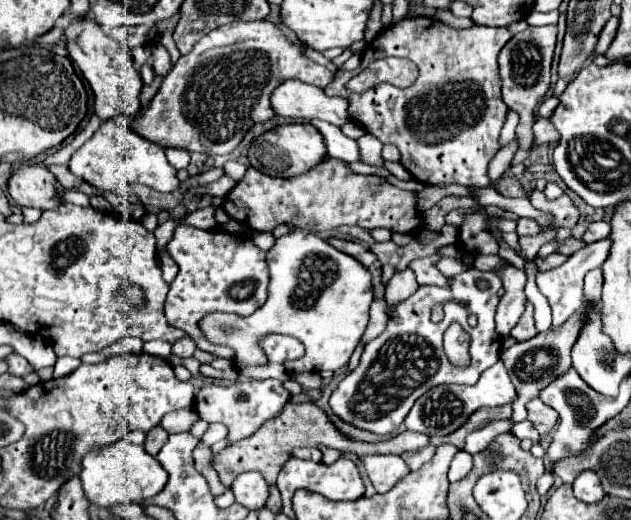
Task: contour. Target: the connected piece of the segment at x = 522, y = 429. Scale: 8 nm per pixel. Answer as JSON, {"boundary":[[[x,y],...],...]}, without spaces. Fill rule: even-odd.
{"boundary":[[[528,420],[515,424],[511,429],[511,433],[520,440],[531,439],[534,443],[539,443],[540,441],[539,433]]]}

